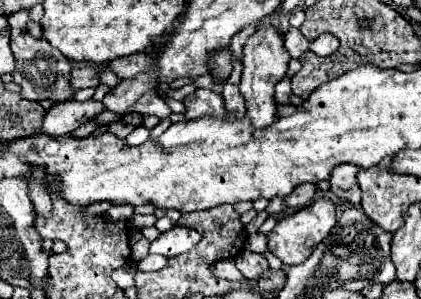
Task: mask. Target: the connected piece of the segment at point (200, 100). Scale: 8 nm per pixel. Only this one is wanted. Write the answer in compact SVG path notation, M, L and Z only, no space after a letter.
M197 90L195 94L185 98L185 118L223 118L225 116L225 106L221 94L215 94L211 90Z

